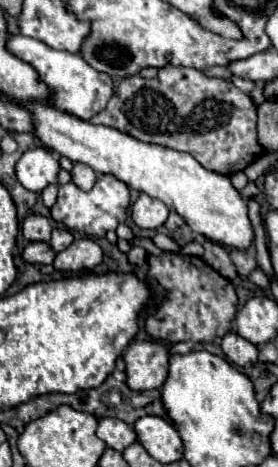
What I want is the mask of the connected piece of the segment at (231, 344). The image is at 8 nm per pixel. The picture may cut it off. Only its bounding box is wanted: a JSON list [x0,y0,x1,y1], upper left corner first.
[222,333,258,367]

